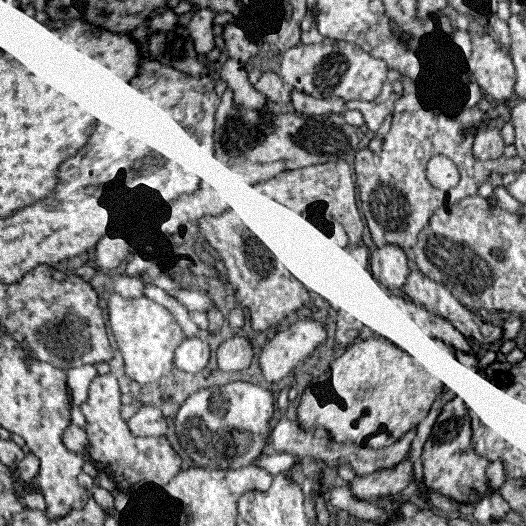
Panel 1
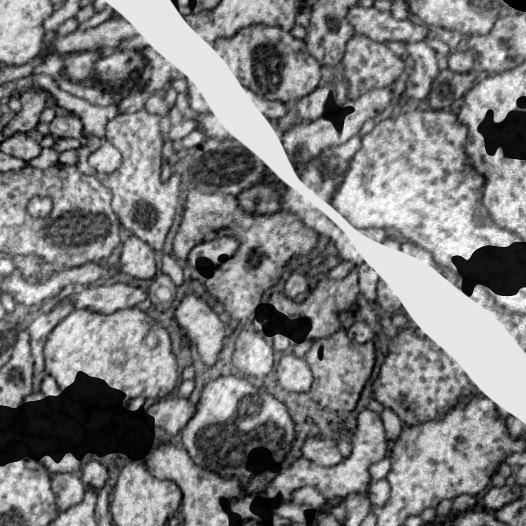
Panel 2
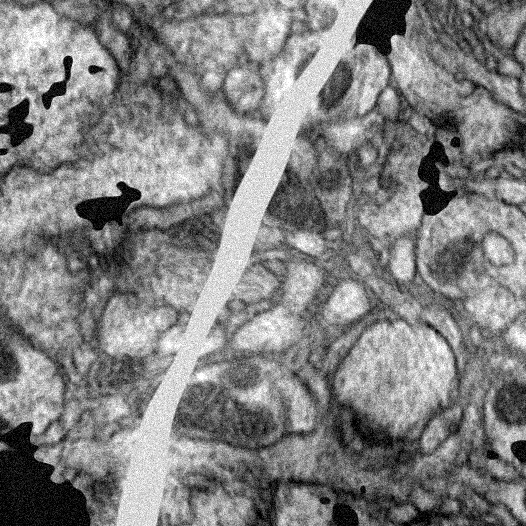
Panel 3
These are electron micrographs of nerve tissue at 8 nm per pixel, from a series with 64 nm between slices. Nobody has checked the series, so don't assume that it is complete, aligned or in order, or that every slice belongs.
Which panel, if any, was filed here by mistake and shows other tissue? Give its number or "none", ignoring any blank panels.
none

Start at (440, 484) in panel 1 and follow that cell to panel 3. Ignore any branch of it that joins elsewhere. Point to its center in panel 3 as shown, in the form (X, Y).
(471, 425)

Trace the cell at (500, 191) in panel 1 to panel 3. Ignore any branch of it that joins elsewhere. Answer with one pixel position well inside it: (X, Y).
(484, 186)

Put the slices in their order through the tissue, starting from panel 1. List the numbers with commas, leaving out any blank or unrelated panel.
1, 2, 3

